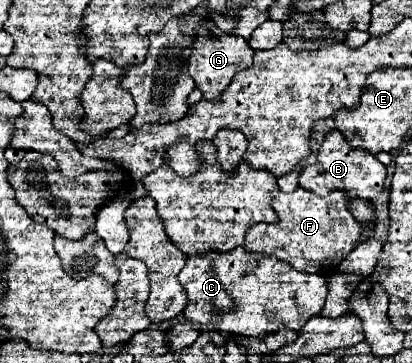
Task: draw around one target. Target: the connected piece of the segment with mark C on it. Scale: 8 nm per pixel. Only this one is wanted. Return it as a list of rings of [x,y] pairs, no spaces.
[[[241,246],[227,254],[207,252],[187,258],[185,268],[179,272],[179,282],[189,298],[183,312],[187,320],[249,338],[265,338],[279,332],[281,326],[299,332],[311,316],[321,314],[327,296],[327,284],[321,274],[297,272],[283,260],[247,252]]]

